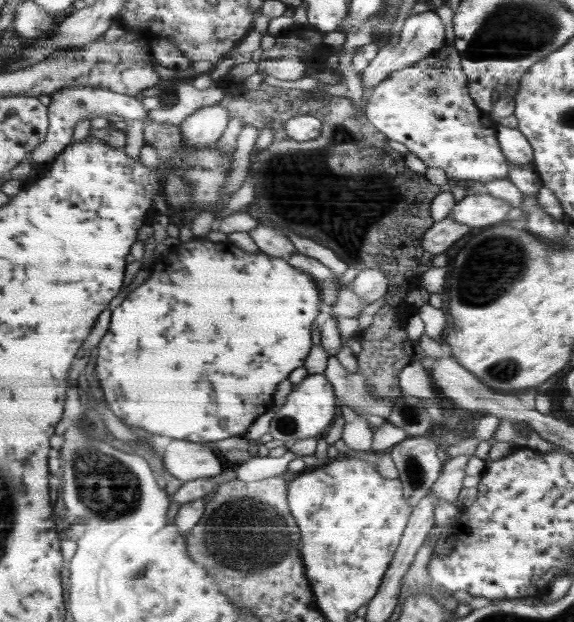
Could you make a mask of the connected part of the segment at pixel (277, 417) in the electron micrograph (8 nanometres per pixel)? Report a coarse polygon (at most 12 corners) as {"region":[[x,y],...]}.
{"region":[[324,374],[293,385],[271,418],[279,441],[319,437],[335,417]]}

